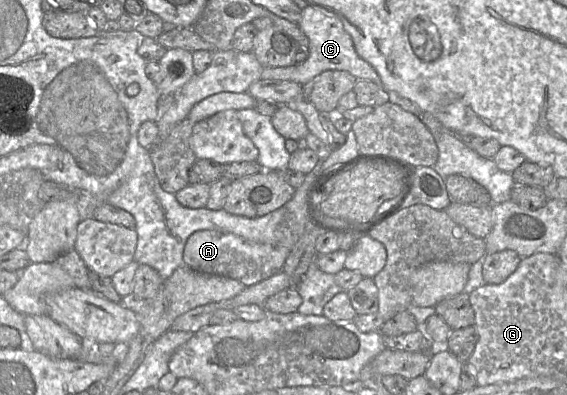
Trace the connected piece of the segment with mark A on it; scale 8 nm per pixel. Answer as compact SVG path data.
M353 131L346 135L345 143L330 151L327 159L319 159L315 169L305 175L303 183L295 189L297 191L293 204L288 208L283 223L283 240L276 245L259 244L244 240L234 234L222 233L215 230L200 230L194 232L186 241L183 252L183 265L193 271L224 276L238 280L245 286L256 284L281 271L284 262L296 241L302 235L307 225L306 194L311 181L320 170L326 170L334 165L339 165L357 159L360 156L358 143Z

